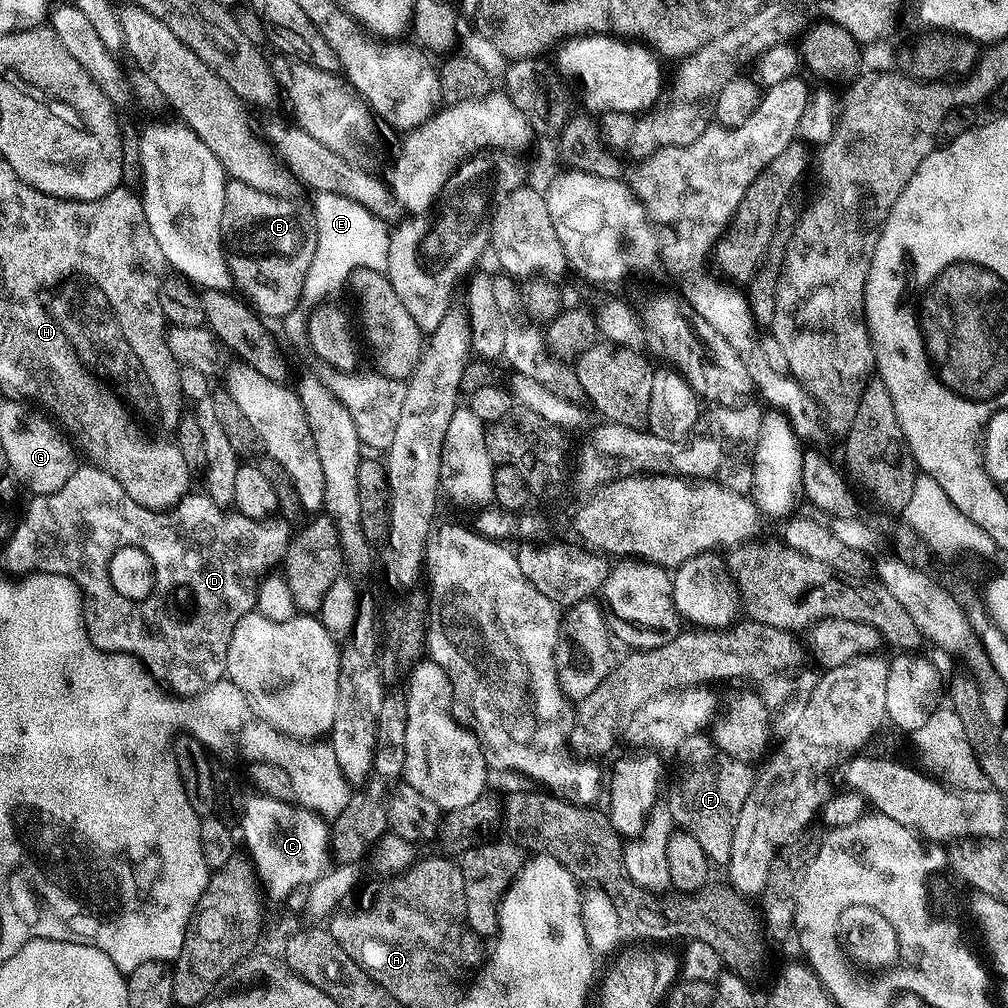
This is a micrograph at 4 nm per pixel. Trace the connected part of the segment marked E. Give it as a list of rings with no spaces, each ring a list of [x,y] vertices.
[[[316,192],[314,198],[316,249],[314,262],[310,262],[310,270],[306,270],[306,282],[302,282],[305,295],[300,298],[300,307],[305,310],[311,310],[318,302],[331,297],[328,296],[331,292],[338,291],[343,284],[345,287],[361,270],[387,273],[390,254],[390,228],[383,224],[385,221],[381,217],[376,216],[366,206],[338,194]]]

